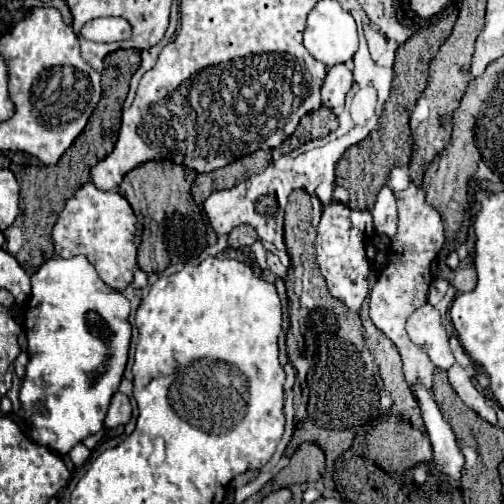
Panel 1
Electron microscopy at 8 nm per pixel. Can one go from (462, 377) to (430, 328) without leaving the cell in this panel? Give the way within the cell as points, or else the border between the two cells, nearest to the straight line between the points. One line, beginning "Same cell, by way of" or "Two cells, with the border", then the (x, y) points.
Two cells, with the border (447, 371), (449, 371), (449, 368), (451, 368), (451, 366), (455, 364), (455, 357), (450, 347), (450, 337)

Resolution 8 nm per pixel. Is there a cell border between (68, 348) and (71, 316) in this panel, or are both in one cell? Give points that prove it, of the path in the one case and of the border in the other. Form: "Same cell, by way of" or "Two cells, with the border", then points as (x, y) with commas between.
Same cell, by way of (73, 333)

